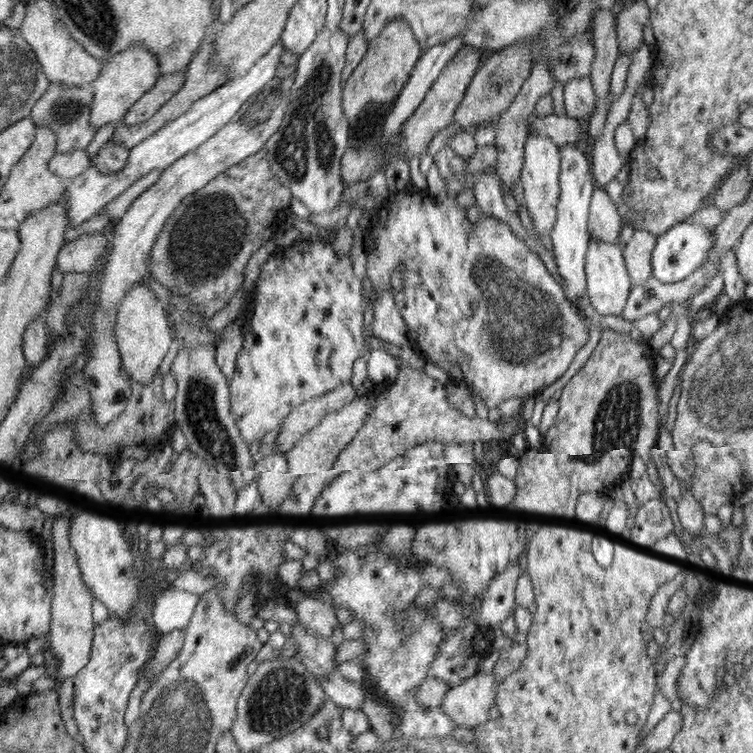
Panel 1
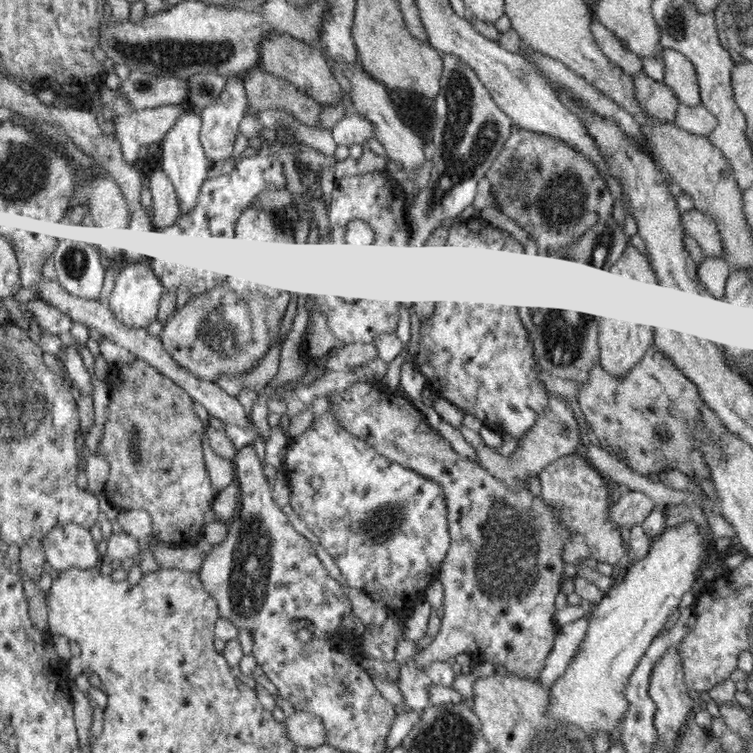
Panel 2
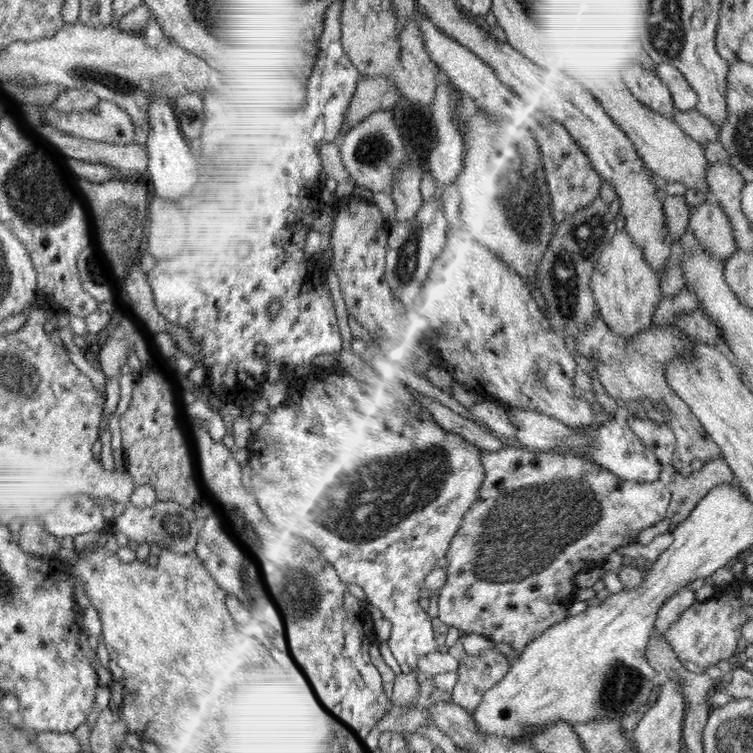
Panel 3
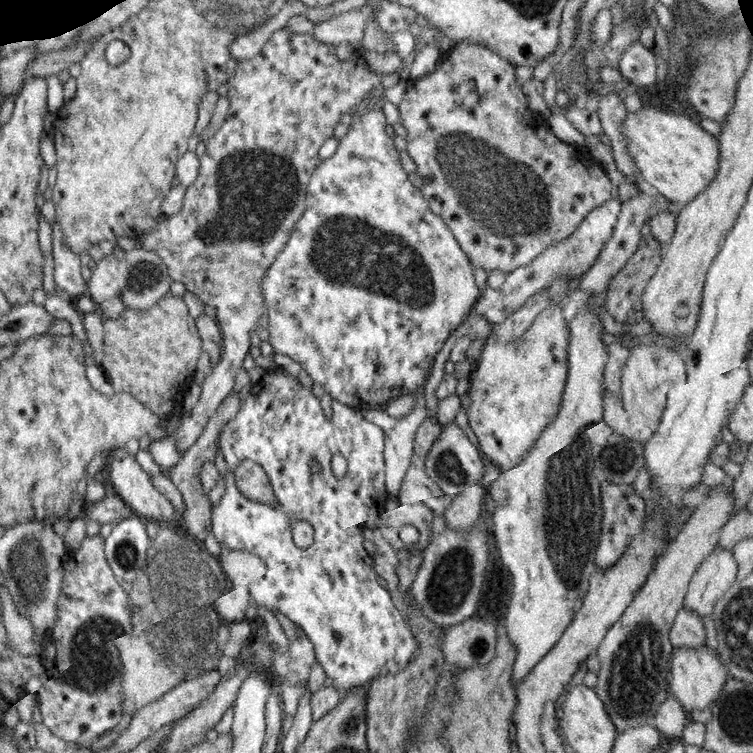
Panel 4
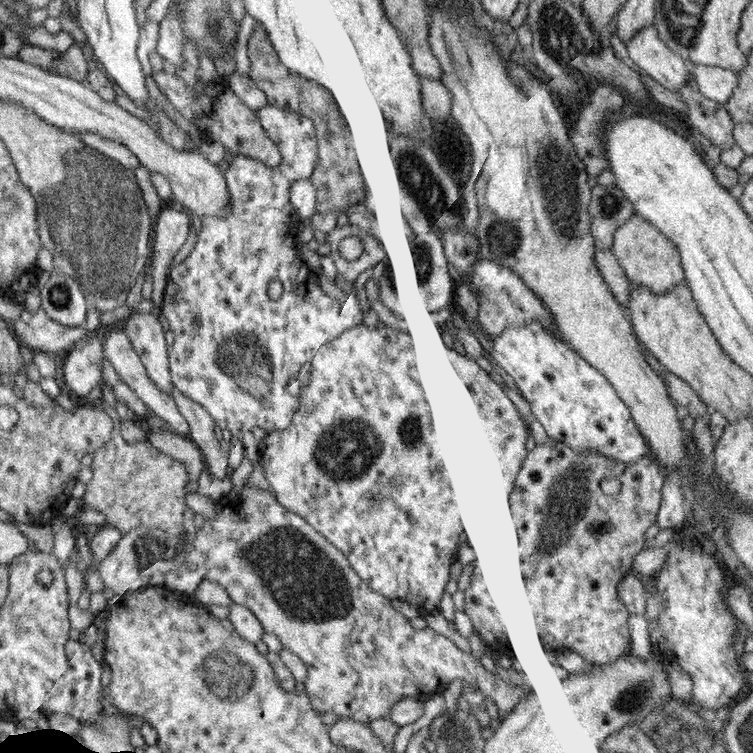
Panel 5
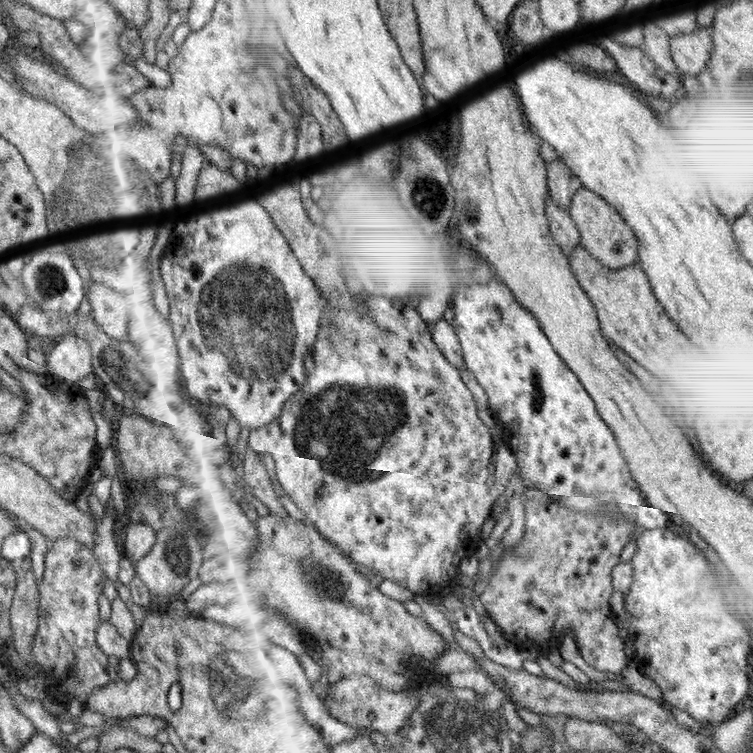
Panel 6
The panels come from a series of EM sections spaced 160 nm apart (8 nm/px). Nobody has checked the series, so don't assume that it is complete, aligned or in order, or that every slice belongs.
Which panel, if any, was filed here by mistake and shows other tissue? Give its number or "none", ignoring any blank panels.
none

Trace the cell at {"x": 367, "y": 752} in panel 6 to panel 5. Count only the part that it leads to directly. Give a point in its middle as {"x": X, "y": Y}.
{"x": 349, "y": 735}

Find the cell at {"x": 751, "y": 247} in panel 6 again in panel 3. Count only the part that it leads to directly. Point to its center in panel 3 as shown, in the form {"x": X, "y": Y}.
{"x": 750, "y": 277}

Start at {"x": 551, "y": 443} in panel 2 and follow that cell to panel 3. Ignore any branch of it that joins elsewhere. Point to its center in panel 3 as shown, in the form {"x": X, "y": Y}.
{"x": 481, "y": 438}

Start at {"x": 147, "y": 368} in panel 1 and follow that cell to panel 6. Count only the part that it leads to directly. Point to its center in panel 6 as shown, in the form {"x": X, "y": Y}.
{"x": 613, "y": 243}

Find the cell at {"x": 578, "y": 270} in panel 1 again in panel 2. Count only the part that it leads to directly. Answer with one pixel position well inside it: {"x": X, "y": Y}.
{"x": 184, "y": 157}

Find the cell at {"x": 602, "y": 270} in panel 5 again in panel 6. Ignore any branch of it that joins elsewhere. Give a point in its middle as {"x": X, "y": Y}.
{"x": 566, "y": 234}

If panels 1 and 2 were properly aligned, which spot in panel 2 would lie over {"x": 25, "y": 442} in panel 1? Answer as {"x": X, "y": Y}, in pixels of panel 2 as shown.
{"x": 744, "y": 444}

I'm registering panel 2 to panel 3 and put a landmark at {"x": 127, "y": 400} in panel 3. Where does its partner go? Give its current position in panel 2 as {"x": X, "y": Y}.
{"x": 110, "y": 422}

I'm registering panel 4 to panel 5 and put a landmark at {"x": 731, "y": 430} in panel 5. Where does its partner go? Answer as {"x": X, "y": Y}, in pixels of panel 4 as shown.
{"x": 690, "y": 211}

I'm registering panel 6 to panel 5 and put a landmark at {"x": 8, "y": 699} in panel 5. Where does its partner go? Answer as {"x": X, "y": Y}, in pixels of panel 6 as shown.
{"x": 45, "y": 685}

